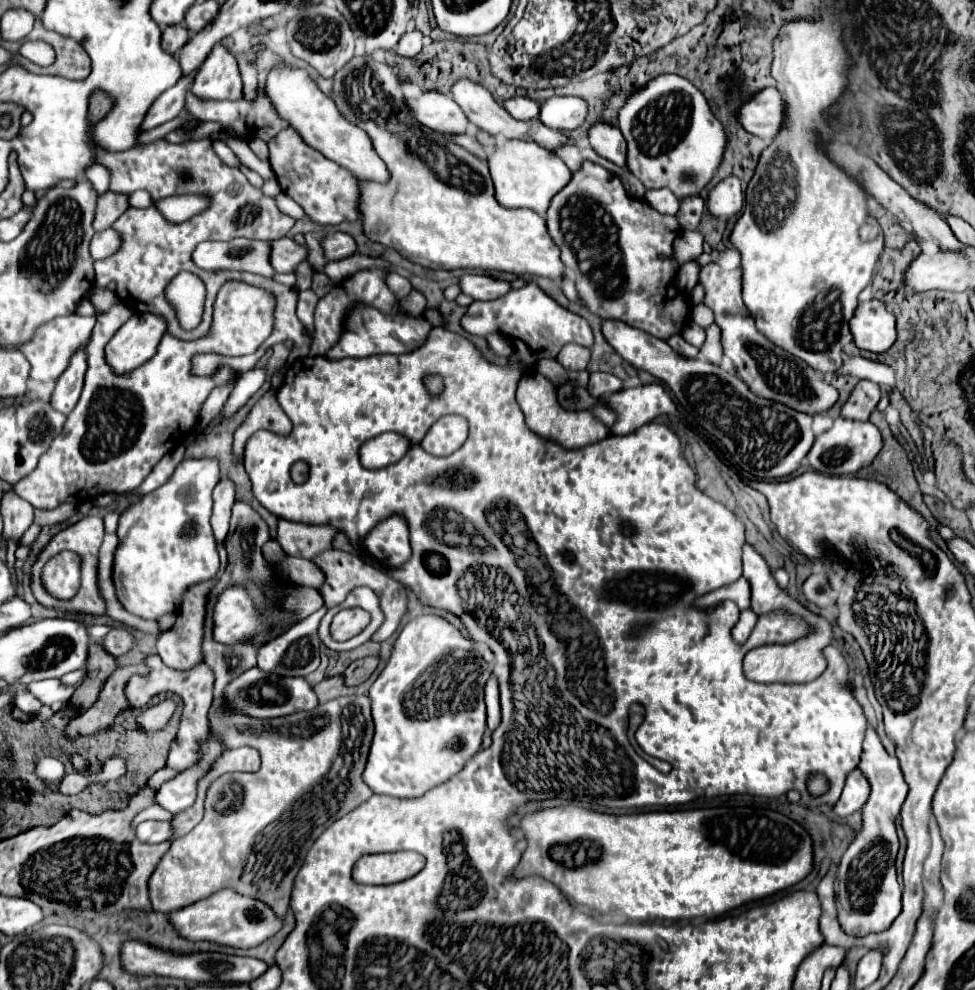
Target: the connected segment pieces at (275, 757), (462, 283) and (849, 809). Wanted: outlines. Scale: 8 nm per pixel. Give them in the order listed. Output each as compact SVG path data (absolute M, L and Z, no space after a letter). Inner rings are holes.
M206 614L204 622L204 642L202 642L204 662L214 670L214 702L210 708L210 722L214 728L222 732L224 740L240 740L240 746L254 746L262 754L262 768L254 774L248 772L232 772L220 776L208 790L206 796L206 814L204 820L186 836L176 838L170 850L164 854L154 874L150 876L150 900L152 908L160 912L176 912L194 904L222 888L234 888L240 894L258 900L290 900L292 898L292 882L306 858L306 852L314 844L314 840L322 834L318 830L328 828L362 802L366 802L372 792L362 782L362 770L366 766L368 750L374 736L374 722L370 716L370 698L368 696L342 696L320 704L314 712L296 712L290 716L274 718L274 720L256 720L248 716L234 716L222 710L222 688L244 670L256 664L256 646L234 644L224 646L214 642L212 638L212 618ZM344 728L352 728L348 734L348 744L344 742ZM238 786L242 788L242 804L238 804Z
M464 274L458 278L458 286L460 292L472 296L474 300L494 300L510 290L508 282L494 280L484 274Z
M856 768L846 776L846 784L838 804L834 806L834 812L842 818L850 816L852 812L862 810L868 798L870 798L870 782L866 780L866 776L862 776L862 770Z

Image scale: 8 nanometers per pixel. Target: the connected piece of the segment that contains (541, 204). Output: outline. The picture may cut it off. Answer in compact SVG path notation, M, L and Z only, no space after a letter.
M506 140L490 156L488 168L494 182L494 196L504 208L530 208L540 216L546 216L548 204L570 180L568 166L550 150L524 140Z

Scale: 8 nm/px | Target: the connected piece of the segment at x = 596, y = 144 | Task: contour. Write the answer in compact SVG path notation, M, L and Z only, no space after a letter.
M596 124L596 126L592 126L588 140L600 156L626 168L626 142L624 142L624 136L618 130L618 126Z

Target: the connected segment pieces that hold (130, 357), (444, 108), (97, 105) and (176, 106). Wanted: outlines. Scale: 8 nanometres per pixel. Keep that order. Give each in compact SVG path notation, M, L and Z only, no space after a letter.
M134 314L106 344L106 362L114 374L126 374L156 354L166 322L154 314Z
M424 92L418 98L406 98L406 108L414 112L420 124L438 132L462 134L470 124L462 108L450 96L440 92Z
M94 92L94 96L90 96L90 108L88 108L90 126L94 126L102 116L106 116L110 108L114 108L114 100L110 100L106 92Z
M194 74L190 76L182 76L178 80L178 84L174 84L170 90L166 90L148 110L144 122L142 122L142 130L150 130L162 122L168 122L172 118L176 118L182 110L184 110L184 102L186 102L186 92L192 88L194 82Z

